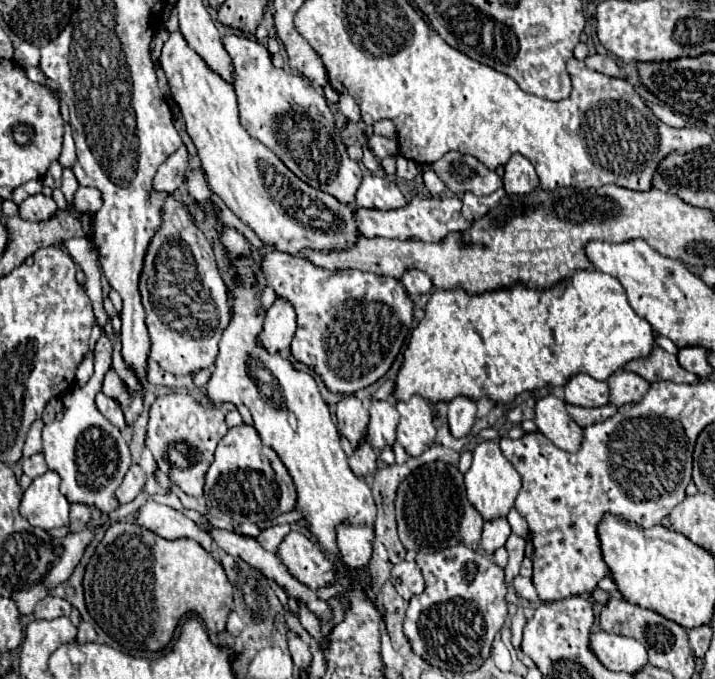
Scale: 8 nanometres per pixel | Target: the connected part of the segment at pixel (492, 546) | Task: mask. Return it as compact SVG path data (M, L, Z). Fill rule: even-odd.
M493 519L487 521L483 527L483 537L481 537L481 549L487 555L493 555L499 547L505 545L507 537L511 535L511 527L507 523L507 519Z

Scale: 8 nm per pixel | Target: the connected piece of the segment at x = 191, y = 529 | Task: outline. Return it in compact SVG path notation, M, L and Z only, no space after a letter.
M147 501L137 515L137 523L145 529L151 529L163 539L195 539L205 551L211 551L213 537L201 529L197 523L193 523L187 515L181 511L175 511L169 505Z

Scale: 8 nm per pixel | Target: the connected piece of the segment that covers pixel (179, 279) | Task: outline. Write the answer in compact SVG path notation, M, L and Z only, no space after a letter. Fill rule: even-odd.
M169 197L163 205L163 225L153 237L151 247L147 251L139 291L143 307L147 311L147 329L151 335L149 357L155 359L161 369L173 375L189 375L211 367L219 355L219 339L231 319L227 287L217 271L211 243L195 227L185 207L173 197ZM170 240L171 243L183 245L183 249L189 251L189 265L181 265L181 269L175 267L173 271L167 271L167 267L159 271L157 251L161 251L161 247L165 247L165 243Z

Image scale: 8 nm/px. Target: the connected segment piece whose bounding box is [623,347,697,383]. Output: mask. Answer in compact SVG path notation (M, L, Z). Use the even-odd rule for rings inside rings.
M653 347L649 357L643 359L633 359L623 365L625 371L633 371L647 379L649 383L653 381L673 381L673 383L695 383L697 377L689 371L685 371L675 355L669 355L661 347Z

